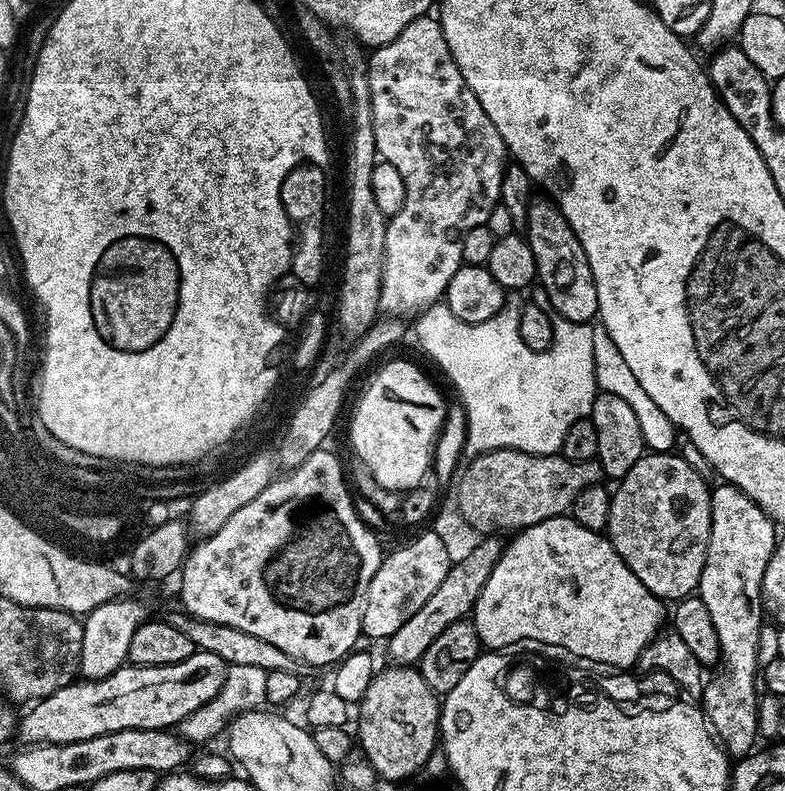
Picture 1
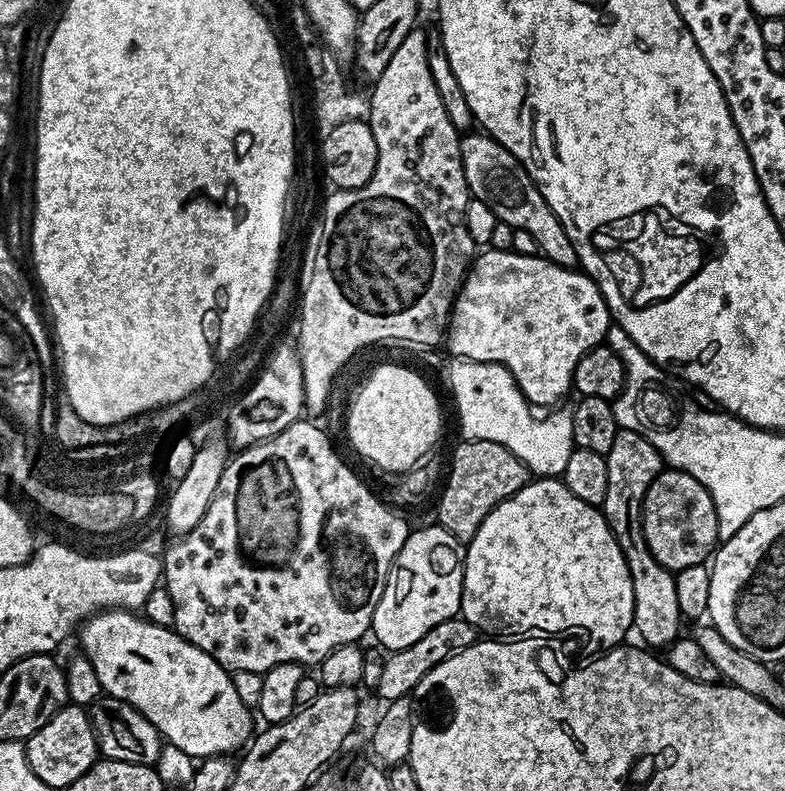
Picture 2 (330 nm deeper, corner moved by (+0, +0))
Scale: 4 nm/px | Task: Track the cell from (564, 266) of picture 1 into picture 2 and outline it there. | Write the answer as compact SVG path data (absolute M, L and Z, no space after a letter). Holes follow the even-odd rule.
M473 130L461 139L463 170L471 199L486 202L490 210L494 210L497 221L509 224L511 228L527 230L534 242L538 242L540 252L545 260L554 262L563 268L576 268L580 259L574 250L574 242L570 242L570 234L562 226L562 222L550 210L546 198L538 190L538 186L530 178L528 171L502 146L493 136L480 130Z

